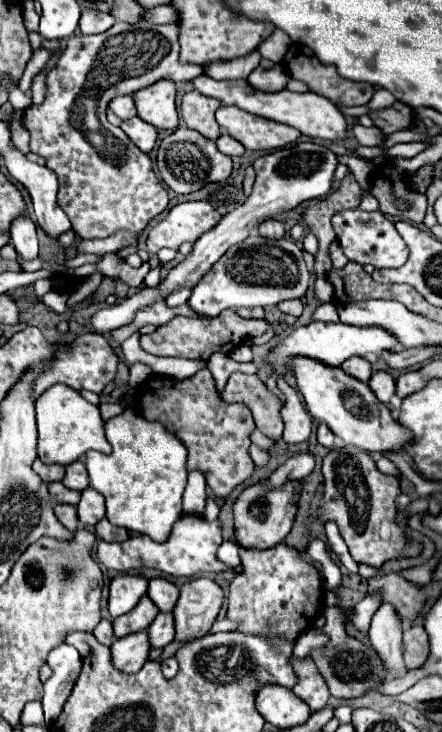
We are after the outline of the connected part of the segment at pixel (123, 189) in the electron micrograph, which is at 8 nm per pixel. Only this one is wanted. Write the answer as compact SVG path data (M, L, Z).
M116 21L114 27L102 35L88 37L70 37L68 47L62 53L56 69L48 73L46 99L42 105L32 105L24 111L24 123L28 113L28 131L30 131L30 151L42 155L46 159L46 167L50 167L58 175L58 205L68 215L72 229L82 239L98 239L108 237L120 229L126 231L142 231L148 221L162 213L168 205L168 193L160 185L158 177L152 171L150 157L140 151L128 135L108 123L106 107L118 95L136 93L160 79L170 81L190 81L194 75L200 75L200 67L184 65L178 61L178 45L176 45L176 25L154 25L146 21L138 23L122 23Z

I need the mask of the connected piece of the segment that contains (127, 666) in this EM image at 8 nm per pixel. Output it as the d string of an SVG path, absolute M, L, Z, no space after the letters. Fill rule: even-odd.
M144 631L136 635L126 635L122 639L114 639L110 647L112 663L122 673L140 671L140 667L148 661L148 651L148 635L144 635Z

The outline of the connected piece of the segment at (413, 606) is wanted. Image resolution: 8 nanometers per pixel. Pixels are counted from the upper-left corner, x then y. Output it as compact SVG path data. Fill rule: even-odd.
M378 573L372 579L368 579L368 593L382 591L382 601L388 601L396 607L402 625L410 627L412 621L422 615L422 603L424 595L420 589L410 585L404 577L398 573Z

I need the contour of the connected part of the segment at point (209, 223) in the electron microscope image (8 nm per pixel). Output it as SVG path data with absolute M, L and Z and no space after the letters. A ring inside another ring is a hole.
M206 201L178 203L166 217L148 233L148 251L156 253L162 247L178 251L178 247L188 241L194 243L204 231L212 229L220 221L220 213Z

